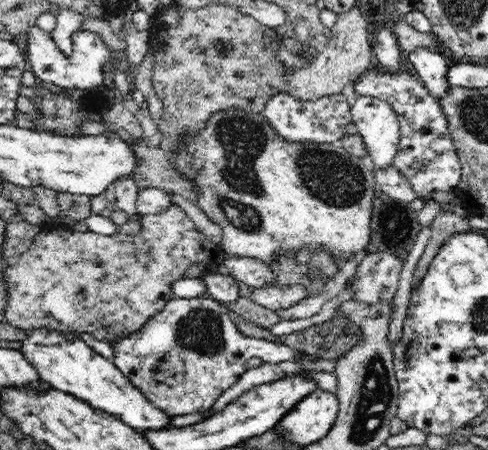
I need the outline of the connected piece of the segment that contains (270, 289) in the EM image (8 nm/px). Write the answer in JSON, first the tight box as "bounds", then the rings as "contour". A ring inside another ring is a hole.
{"bounds":[251,283,310,311],"contour":[[[270,283],[259,289],[252,288],[251,291],[251,301],[274,311],[280,308],[289,308],[310,297],[308,288],[299,284],[289,287]]]}

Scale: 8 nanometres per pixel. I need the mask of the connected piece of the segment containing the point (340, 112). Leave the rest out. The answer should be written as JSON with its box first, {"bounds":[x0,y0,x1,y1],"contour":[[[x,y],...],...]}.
{"bounds":[262,91,353,144],"contour":[[[282,91],[268,102],[262,113],[284,143],[330,144],[340,141],[347,134],[346,126],[353,122],[350,110],[351,106],[342,93],[323,96],[312,102],[297,102],[292,95]]]}

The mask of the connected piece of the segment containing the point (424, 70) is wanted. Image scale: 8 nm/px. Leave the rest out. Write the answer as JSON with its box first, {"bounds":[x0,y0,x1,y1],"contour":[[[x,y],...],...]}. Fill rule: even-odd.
{"bounds":[407,48,450,101],"contour":[[[418,48],[407,54],[407,60],[428,94],[441,101],[450,90],[445,82],[445,73],[449,66],[443,55],[427,48]]]}

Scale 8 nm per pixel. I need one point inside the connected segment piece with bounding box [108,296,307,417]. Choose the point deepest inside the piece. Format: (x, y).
(187, 356)

